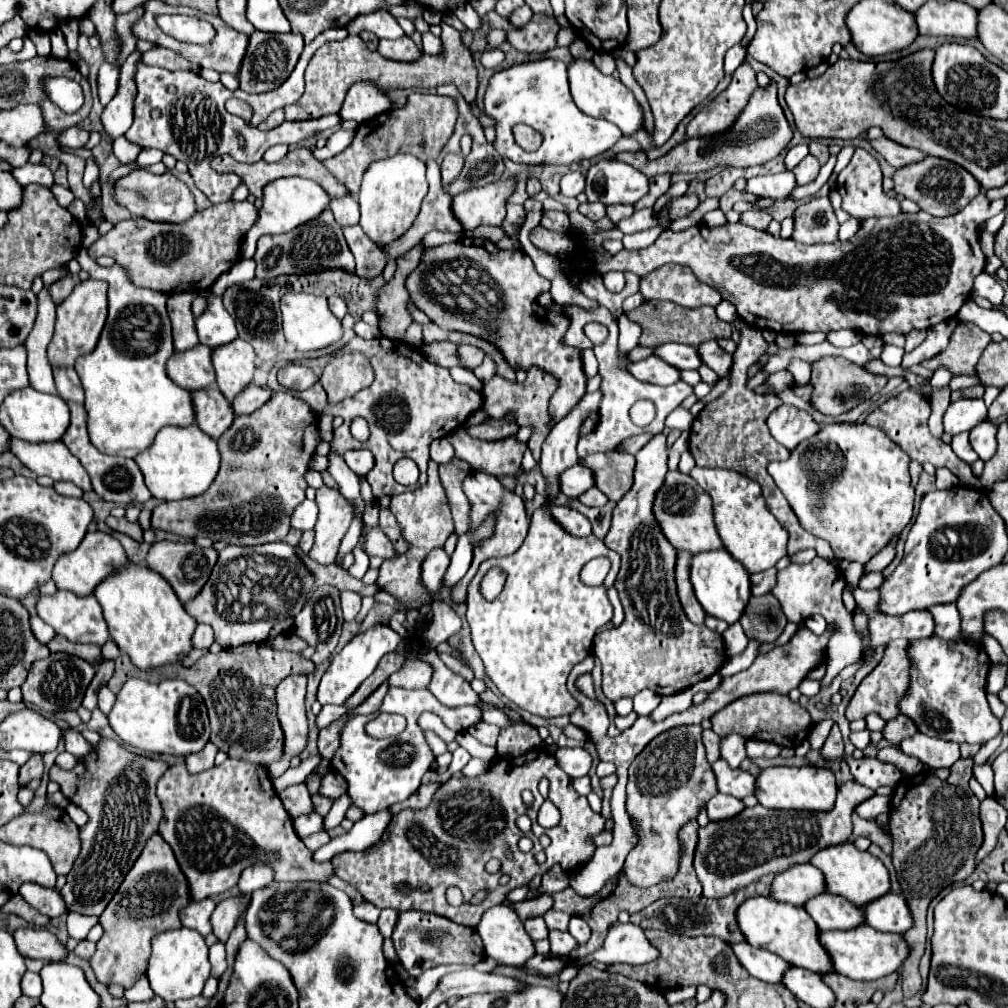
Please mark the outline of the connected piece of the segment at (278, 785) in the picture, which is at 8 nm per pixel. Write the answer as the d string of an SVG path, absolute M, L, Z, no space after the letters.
M312 755L312 757L308 757L308 759L304 759L298 767L294 767L294 769L288 769L282 777L278 777L278 779L272 779L272 785L274 785L274 789L276 791L282 791L286 785L292 785L292 783L302 783L304 779L306 779L306 775L320 763L320 755Z

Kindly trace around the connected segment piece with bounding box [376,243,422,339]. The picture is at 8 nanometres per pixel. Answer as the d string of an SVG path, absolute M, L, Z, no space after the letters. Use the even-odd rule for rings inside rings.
M422 243L412 247L400 261L396 261L396 273L394 277L378 289L376 295L376 313L380 319L382 335L392 339L402 339L406 335L406 329L412 325L412 315L408 311L408 293L404 289L404 281L412 269L416 269L416 263L422 253Z

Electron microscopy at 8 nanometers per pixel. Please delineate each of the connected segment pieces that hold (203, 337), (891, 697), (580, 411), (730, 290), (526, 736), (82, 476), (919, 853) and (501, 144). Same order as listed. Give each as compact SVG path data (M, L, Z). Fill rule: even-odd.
M210 291L206 295L206 303L206 311L200 317L196 317L196 331L200 343L214 349L218 345L226 345L228 341L234 341L238 337L238 331L232 315L222 305L222 297Z
M896 639L896 641L888 643L880 663L874 667L874 671L870 675L866 675L862 679L862 683L858 685L854 697L850 699L850 703L846 707L848 721L864 719L872 711L878 713L884 721L890 721L890 719L894 719L898 715L898 707L896 707L898 699L908 689L908 657L906 657L906 647L908 647L908 641L904 641L904 639Z
M600 389L594 393L586 393L580 399L580 403L564 419L560 419L546 437L542 445L540 467L548 481L550 495L558 493L558 475L564 469L578 463L576 443L580 439L580 425L584 423L584 417L588 417L588 413L598 413L598 409L600 409Z
M982 191L974 201L968 203L960 213L944 219L936 219L924 211L920 213L900 213L896 217L864 219L860 221L860 231L850 241L838 241L830 245L800 245L792 239L774 239L770 233L750 229L746 225L722 225L708 227L704 223L694 225L686 231L662 231L660 237L644 249L616 253L608 263L588 263L580 259L584 247L580 247L568 263L568 281L572 287L580 289L586 273L604 275L608 271L630 271L638 277L652 273L654 269L678 263L688 265L698 281L714 287L722 299L736 307L740 319L758 329L770 329L776 333L802 333L802 331L834 331L852 329L860 335L884 335L884 333L910 333L912 329L928 329L936 323L952 319L962 303L968 301L972 291L972 281L984 271L986 257L980 251L978 225L988 217L1002 213L1006 199L990 201Z
M506 709L504 713L512 721L512 725L500 729L498 743L496 743L498 755L500 757L516 757L520 753L538 749L540 743L542 743L540 735L538 735L538 729L534 725L520 723L522 721L520 713L516 713L512 709Z
M10 439L10 451L36 475L48 475L54 481L70 481L82 491L92 491L86 469L62 441L30 443Z
M972 757L970 759L960 759L956 765L950 767L950 777L946 781L938 781L938 777L930 771L922 771L912 777L904 777L896 787L890 803L890 825L892 825L892 837L894 837L894 849L892 849L892 863L896 869L898 883L902 887L902 895L908 901L908 909L912 913L914 925L908 929L908 933L902 933L904 941L908 941L908 949L912 953L908 955L908 961L904 961L904 969L900 969L902 975L902 987L904 995L910 997L920 991L922 981L918 973L918 963L924 953L924 941L926 941L926 909L928 903L948 885L962 883L966 877L972 875L974 871L974 857L976 851L982 845L982 825L978 817L978 805L980 801L974 797L974 793L968 787L968 781L972 777Z
M540 59L512 65L504 71L498 71L490 77L488 89L484 93L484 113L496 121L496 151L514 163L536 165L536 163L550 163L550 165L570 165L578 163L580 159L596 157L598 153L610 149L620 137L620 129L604 119L594 119L582 113L568 89L568 75L566 63L558 59ZM516 123L526 123L536 129L544 141L538 151L526 153L522 147L514 143L512 127Z

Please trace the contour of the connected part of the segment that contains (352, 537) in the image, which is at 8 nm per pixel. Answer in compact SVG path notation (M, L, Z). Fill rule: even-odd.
M348 500L348 502L353 509L354 517L347 533L341 541L340 547L337 552L335 564L339 567L341 567L341 561L343 556L345 556L347 553L352 552L353 548L358 543L361 533L361 524L356 517L356 506L352 500Z

